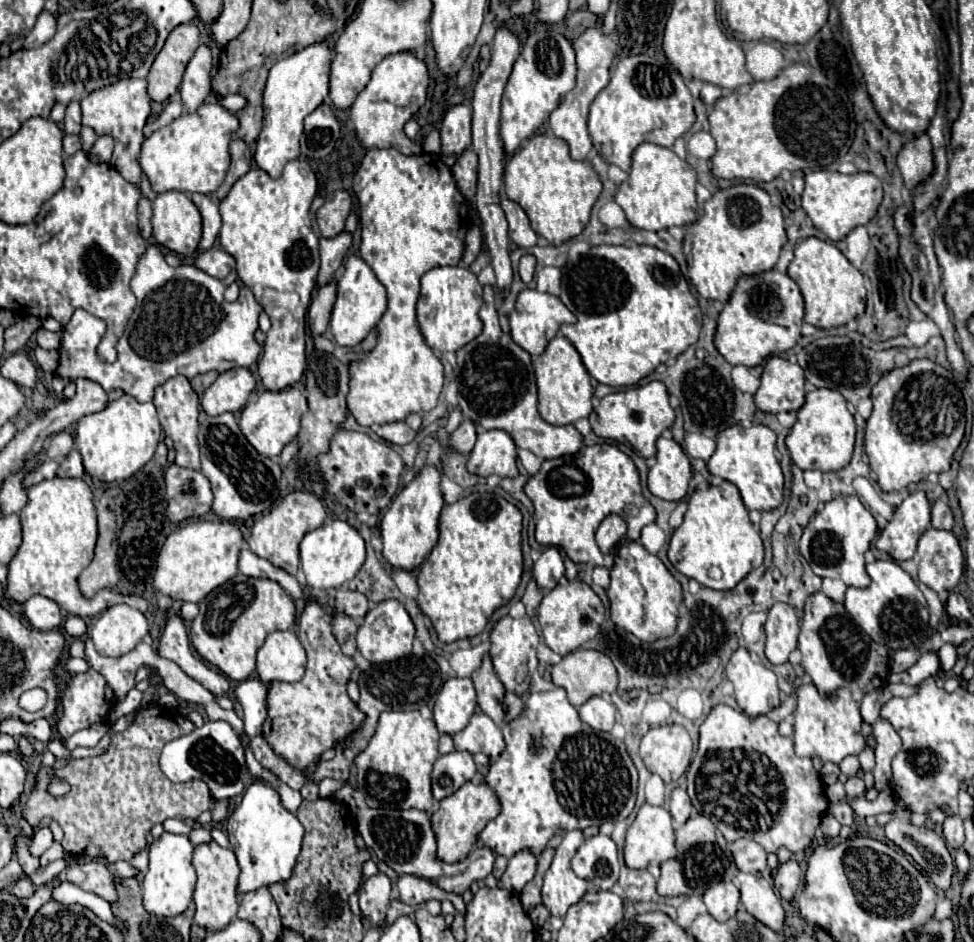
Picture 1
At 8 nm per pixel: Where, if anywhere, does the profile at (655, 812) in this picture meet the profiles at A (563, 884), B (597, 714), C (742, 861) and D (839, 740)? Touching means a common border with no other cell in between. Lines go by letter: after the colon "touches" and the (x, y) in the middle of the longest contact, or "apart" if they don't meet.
A: apart
B: apart
C: apart
D: apart

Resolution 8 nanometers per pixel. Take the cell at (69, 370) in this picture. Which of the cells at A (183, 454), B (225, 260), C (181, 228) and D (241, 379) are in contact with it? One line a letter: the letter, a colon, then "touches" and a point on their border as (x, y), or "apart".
A: touches (166, 381)
B: touches (207, 273)
C: touches (158, 245)
D: touches (234, 367)

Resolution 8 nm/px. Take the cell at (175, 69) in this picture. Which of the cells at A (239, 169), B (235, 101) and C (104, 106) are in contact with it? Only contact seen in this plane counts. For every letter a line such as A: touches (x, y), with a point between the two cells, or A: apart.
A: apart
B: apart
C: touches (147, 92)

